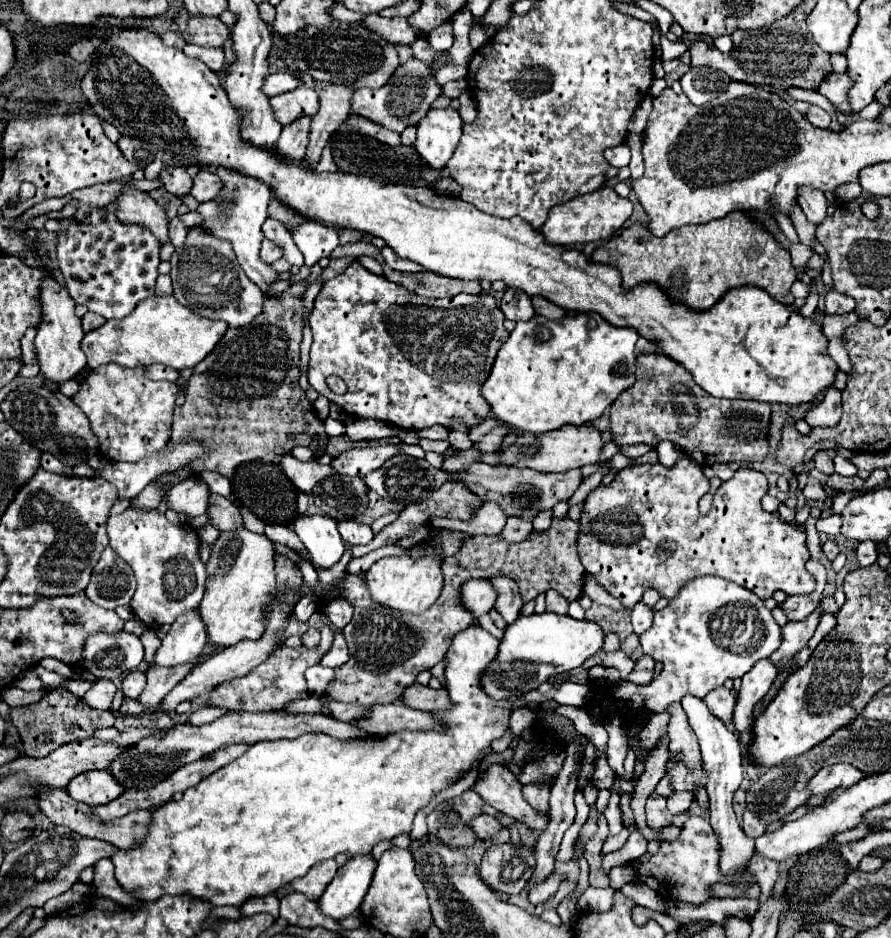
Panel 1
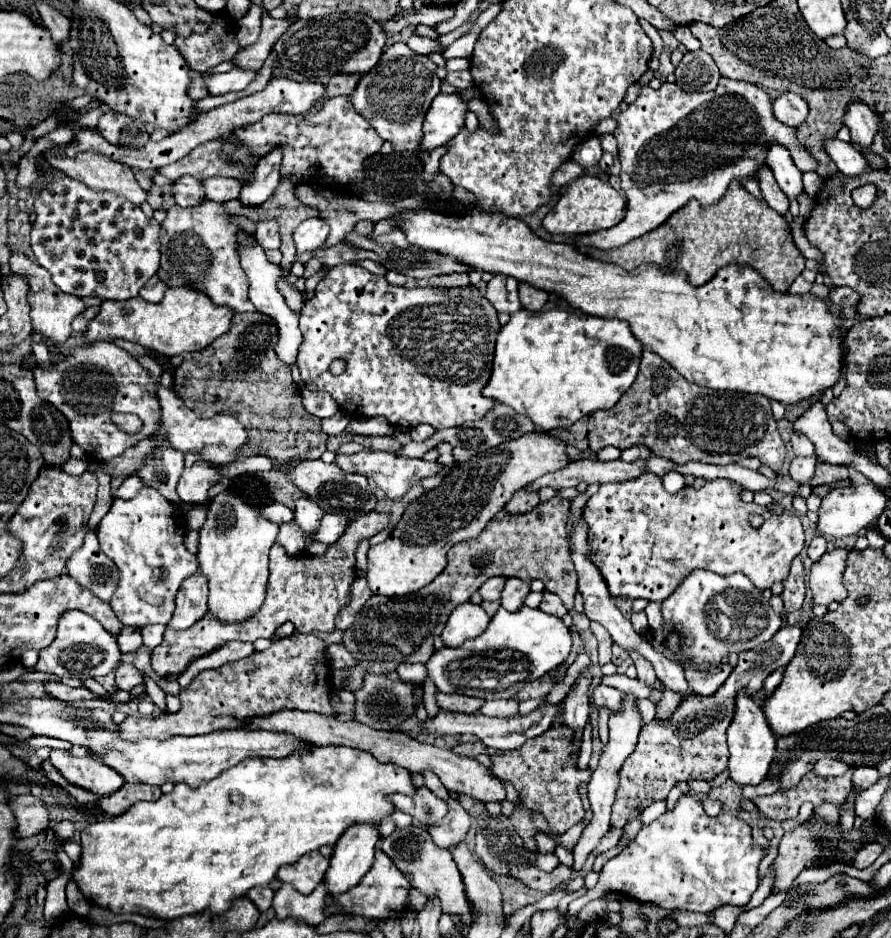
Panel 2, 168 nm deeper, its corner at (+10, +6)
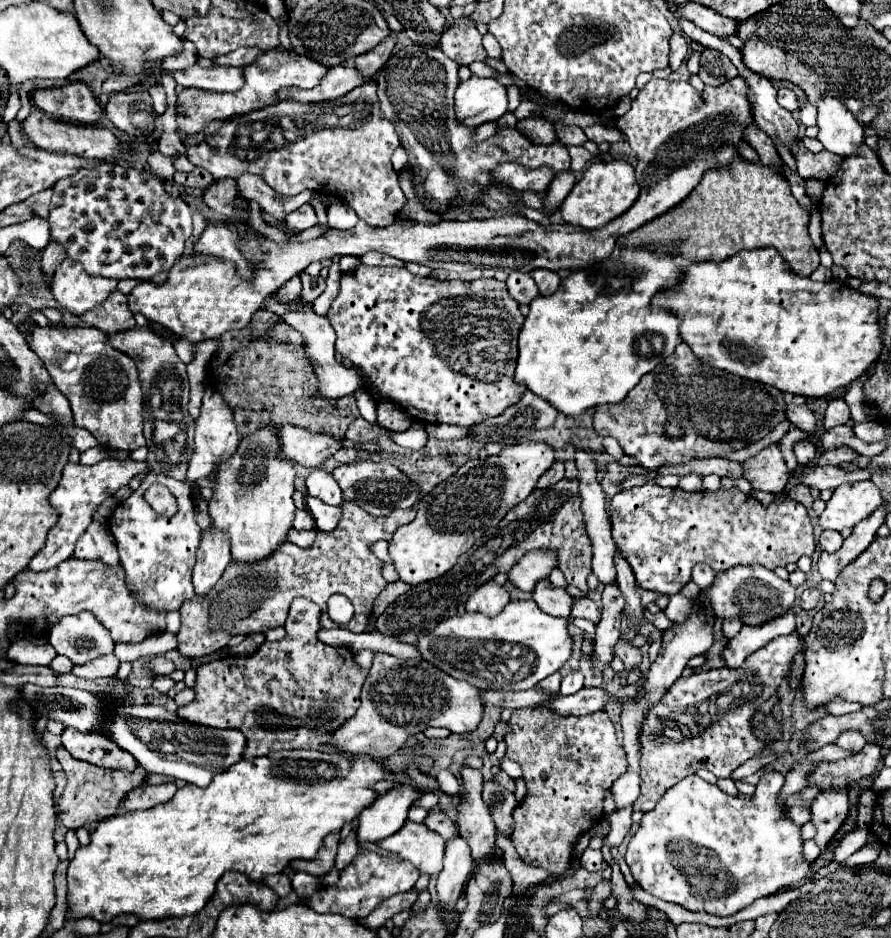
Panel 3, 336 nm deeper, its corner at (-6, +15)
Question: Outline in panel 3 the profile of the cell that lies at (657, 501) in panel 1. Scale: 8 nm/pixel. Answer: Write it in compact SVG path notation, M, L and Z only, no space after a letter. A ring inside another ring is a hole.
M646 483L642 487L632 487L616 493L610 503L610 517L612 537L628 559L628 563L632 565L638 585L642 589L658 591L664 595L676 595L692 579L692 567L696 563L706 563L716 573L736 565L762 565L774 571L776 567L796 563L802 555L812 557L814 553L812 523L804 505L786 499L776 501L766 509L754 497L738 489L688 493L678 487L666 489L656 483Z

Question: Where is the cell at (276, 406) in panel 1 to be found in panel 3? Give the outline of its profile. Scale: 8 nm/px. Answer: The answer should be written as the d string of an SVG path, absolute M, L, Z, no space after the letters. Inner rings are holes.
M260 309L254 313L252 321L248 327L238 329L238 331L228 331L220 337L222 347L214 353L210 361L210 373L212 379L218 379L216 389L224 395L224 399L230 403L236 419L236 427L240 435L248 435L258 427L264 427L268 423L278 423L278 425L298 425L314 433L326 433L336 439L344 437L348 425L360 417L358 407L356 407L356 397L340 397L338 401L326 401L318 393L318 377L310 365L310 361L304 357L304 337L290 325L286 325L276 313L270 313L266 309Z

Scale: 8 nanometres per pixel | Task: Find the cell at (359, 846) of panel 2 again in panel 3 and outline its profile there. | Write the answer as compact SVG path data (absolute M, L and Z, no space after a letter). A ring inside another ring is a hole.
M396 785L392 787L388 793L384 795L378 795L376 801L364 809L360 813L360 819L358 819L358 841L370 841L370 843L376 843L388 835L394 835L406 821L408 817L408 809L414 805L414 801L420 797L420 793L416 793L416 789L408 789L408 785Z

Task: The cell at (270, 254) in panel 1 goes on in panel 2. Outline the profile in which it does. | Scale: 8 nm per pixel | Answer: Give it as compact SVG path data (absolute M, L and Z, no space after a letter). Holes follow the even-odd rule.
M276 220L260 222L260 224L258 224L258 230L256 230L256 240L258 240L260 246L266 248L266 250L280 248L280 238L278 238L278 224L276 224Z

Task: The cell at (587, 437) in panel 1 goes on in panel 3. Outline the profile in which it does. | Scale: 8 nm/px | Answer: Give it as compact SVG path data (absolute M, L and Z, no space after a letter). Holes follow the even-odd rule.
M546 443L506 445L506 447L502 447L502 451L498 455L492 455L488 459L468 461L450 479L438 483L430 493L426 493L418 501L416 519L404 527L398 527L398 531L394 533L394 537L390 541L390 555L396 565L396 571L400 575L400 581L418 585L418 583L436 579L436 577L444 575L446 571L450 571L456 565L458 557L462 553L466 553L478 541L478 537L484 535L486 529L490 529L492 525L498 525L504 519L504 513L508 513L508 509L516 507L536 489L536 481L554 461L556 461L554 449L548 447Z

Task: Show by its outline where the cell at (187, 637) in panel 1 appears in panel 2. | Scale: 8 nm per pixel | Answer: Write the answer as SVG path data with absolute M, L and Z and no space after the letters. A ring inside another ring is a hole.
M198 572L194 576L190 576L188 580L184 580L182 588L176 594L176 610L172 620L166 624L168 628L174 630L186 630L188 626L192 626L194 622L198 622L200 618L204 618L208 606L208 586L206 586L206 578Z

